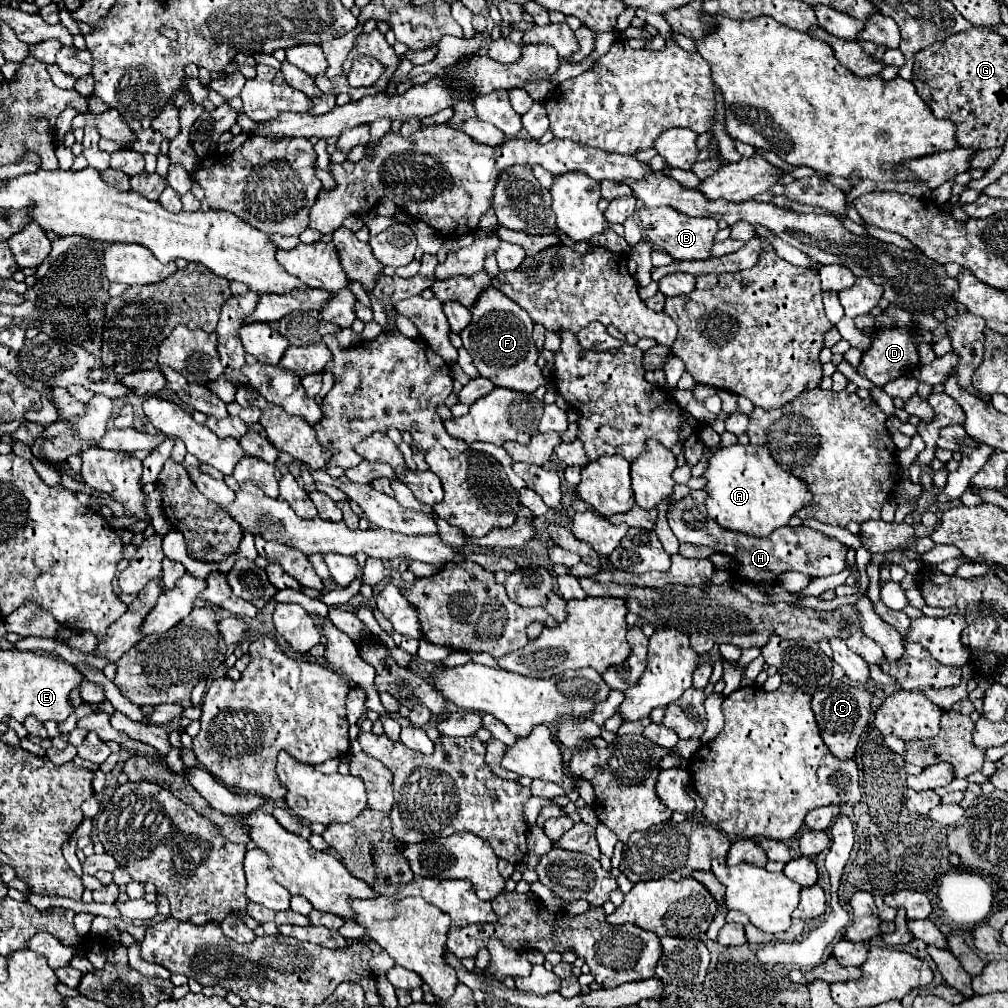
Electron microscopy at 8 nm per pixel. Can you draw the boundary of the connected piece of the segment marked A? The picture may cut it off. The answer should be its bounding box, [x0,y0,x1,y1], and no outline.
[705,444,813,538]

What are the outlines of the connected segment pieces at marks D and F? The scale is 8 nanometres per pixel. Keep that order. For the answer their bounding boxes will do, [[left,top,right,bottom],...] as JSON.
[[855,328,919,388],[459,286,547,394]]

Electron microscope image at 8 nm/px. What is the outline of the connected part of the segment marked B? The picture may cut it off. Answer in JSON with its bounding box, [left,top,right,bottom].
[637,206,717,260]

